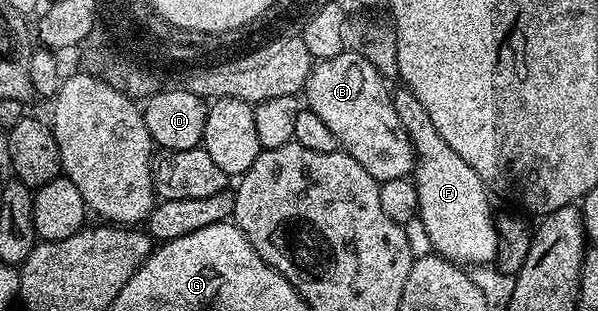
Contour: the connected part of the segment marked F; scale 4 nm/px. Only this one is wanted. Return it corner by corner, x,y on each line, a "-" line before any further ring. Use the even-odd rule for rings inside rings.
404,85
398,86
398,91
392,92
395,113
399,113
399,121
403,121
403,129
407,131
407,137
413,146
415,162
413,165
412,183
418,193
417,215
420,218
423,229
427,229
427,237
431,241
433,251
441,255
450,262
458,265
468,265
467,263
481,263
477,265
489,265
496,260
498,250
497,225
495,222
495,212
489,208
490,192
487,190
485,182
439,137
435,125
427,117
427,109
423,109
419,97
411,93

